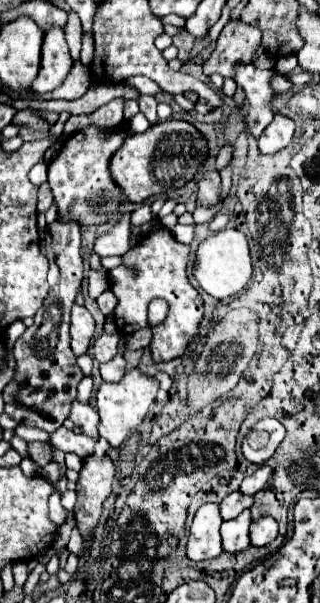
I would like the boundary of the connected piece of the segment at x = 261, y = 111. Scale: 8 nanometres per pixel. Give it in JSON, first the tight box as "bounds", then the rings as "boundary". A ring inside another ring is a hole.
{"bounds":[234,63,274,137],"boundary":[[[242,63],[238,71],[234,71],[234,81],[238,87],[242,87],[245,96],[250,101],[250,111],[248,111],[248,127],[254,137],[260,137],[260,133],[270,125],[270,119],[274,117],[270,109],[270,99],[272,99],[272,89],[270,89],[270,77],[274,71],[260,71],[252,63]]]}

